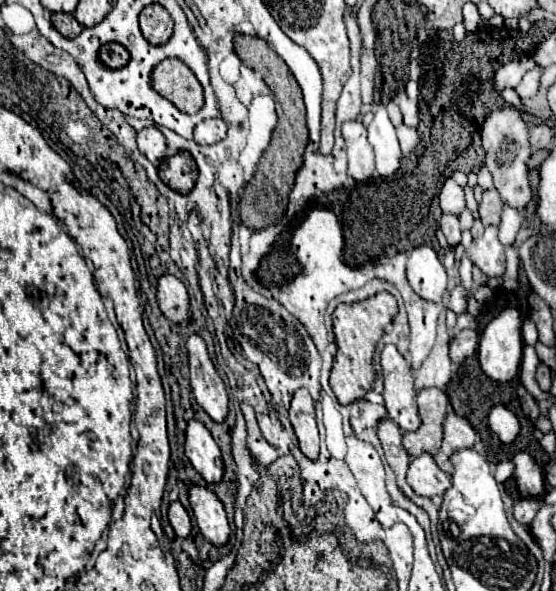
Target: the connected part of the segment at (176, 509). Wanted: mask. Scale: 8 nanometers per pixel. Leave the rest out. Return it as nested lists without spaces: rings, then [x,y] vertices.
[[[176,501],[176,503],[170,505],[168,517],[170,517],[170,525],[172,525],[172,529],[174,529],[174,533],[176,533],[178,537],[188,537],[188,535],[190,535],[190,529],[192,529],[190,517],[188,517],[188,513],[186,513],[186,509],[182,507],[180,501]]]

